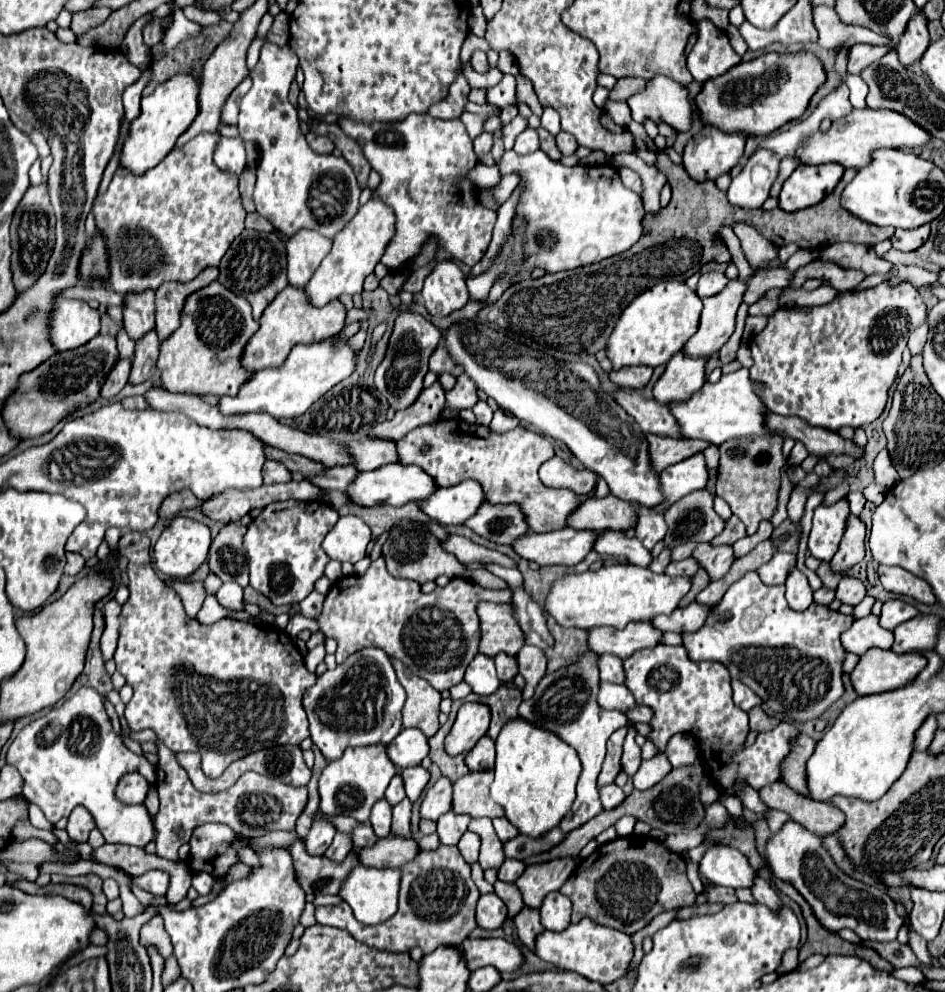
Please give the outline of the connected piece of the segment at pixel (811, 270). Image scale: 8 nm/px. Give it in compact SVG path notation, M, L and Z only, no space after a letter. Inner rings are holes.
M812 260L810 264L798 268L790 280L788 288L800 288L808 278L824 278L830 286L834 286L838 292L840 290L852 290L864 280L862 270L848 270L842 268L834 262L822 262L822 260Z

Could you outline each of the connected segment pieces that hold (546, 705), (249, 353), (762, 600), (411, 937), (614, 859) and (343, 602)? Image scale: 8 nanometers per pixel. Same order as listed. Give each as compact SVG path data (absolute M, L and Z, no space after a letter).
M588 648L584 650L584 654L578 654L576 660L568 662L566 666L558 668L556 672L544 676L540 680L540 684L536 686L536 692L532 698L524 700L518 708L518 714L530 722L534 722L540 728L546 728L554 734L558 734L562 740L566 740L570 746L576 748L580 760L582 760L582 774L578 778L578 786L576 786L576 800L572 804L570 814L566 814L560 820L560 830L566 834L578 826L582 826L584 822L588 822L590 818L594 818L596 814L604 812L602 802L600 802L600 794L596 788L596 778L606 754L606 742L610 738L610 734L622 726L628 724L628 718L624 712L620 710L600 710L600 704L596 702L596 690L600 690L600 674L598 674L598 666L596 660L600 656L592 654Z
M288 286L264 310L260 318L260 328L244 348L242 366L252 372L258 372L264 368L278 368L284 364L284 360L288 358L290 350L296 344L314 344L336 336L344 326L344 316L346 316L346 310L340 300L328 302L328 306L324 308L314 308L308 304L308 298L304 296L302 288Z
M746 572L734 586L724 594L706 620L696 632L684 632L684 646L696 660L718 660L722 662L732 678L750 686L768 706L776 712L790 712L794 722L806 722L820 718L842 694L842 662L848 654L840 642L840 634L852 626L854 616L846 616L838 610L812 602L804 612L796 612L784 598L784 586L764 586L758 572Z
M440 846L434 852L422 850L410 864L404 864L400 872L400 908L384 924L364 926L356 922L352 908L346 902L338 906L316 906L316 920L324 926L342 928L358 942L386 952L408 952L420 948L428 954L438 946L460 946L460 942L464 942L476 928L474 910L480 892L470 878L470 864L462 858L458 846Z
M630 834L626 838L616 838L614 842L598 846L588 858L580 862L576 872L564 882L560 888L562 894L566 894L572 900L572 922L578 922L580 918L588 916L598 924L634 934L642 930L654 916L660 912L692 906L696 900L696 892L686 878L686 858L682 854L670 852L662 842L638 834Z
M380 556L364 576L342 576L332 584L318 624L328 638L338 642L338 664L366 646L376 646L390 658L402 660L416 676L428 680L442 692L462 682L466 666L478 654L480 618L476 606L482 600L510 602L512 590L486 590L466 578L452 578L444 588L424 594L418 582L392 578L386 570L384 556Z

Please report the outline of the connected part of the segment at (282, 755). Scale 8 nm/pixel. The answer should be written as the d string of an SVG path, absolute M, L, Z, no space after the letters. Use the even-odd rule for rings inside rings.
M286 744L286 746L274 746L274 748L270 748L270 750L252 752L252 754L244 756L244 758L232 762L232 764L226 768L226 772L224 772L220 778L216 778L216 780L208 778L208 776L202 772L201 755L199 752L177 753L176 760L186 768L186 772L190 774L192 784L194 784L196 790L200 790L200 792L222 792L222 790L228 790L228 788L230 788L244 772L248 772L248 770L254 770L254 772L264 774L264 776L272 776L272 778L276 778L276 780L280 780L280 782L284 782L284 784L292 784L292 786L304 786L304 784L308 784L308 780L310 780L310 776L312 776L310 768L304 764L300 746L290 746L290 744Z

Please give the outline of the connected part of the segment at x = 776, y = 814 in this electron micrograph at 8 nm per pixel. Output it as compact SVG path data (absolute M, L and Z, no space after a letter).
M769 809L765 820L772 832L778 832L784 822L787 822L789 818L790 817L785 812Z

